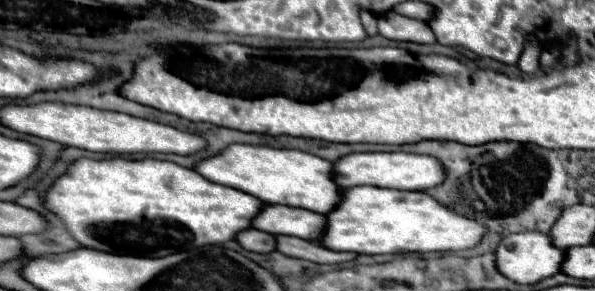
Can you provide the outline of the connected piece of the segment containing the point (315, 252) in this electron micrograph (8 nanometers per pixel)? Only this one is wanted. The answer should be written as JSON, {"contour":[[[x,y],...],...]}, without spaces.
{"contour":[[[275,236],[275,250],[285,256],[311,260],[317,264],[343,264],[355,260],[357,256],[353,252],[333,252],[315,242],[293,238],[293,236]]]}

